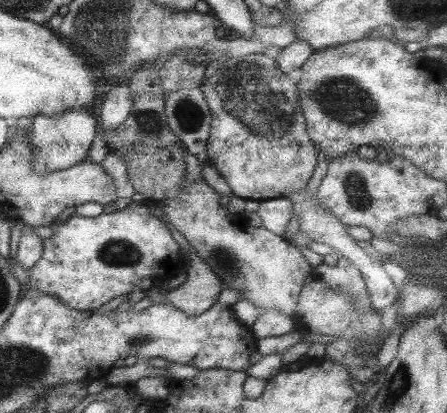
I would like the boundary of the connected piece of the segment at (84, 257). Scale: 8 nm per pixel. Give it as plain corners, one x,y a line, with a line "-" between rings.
138,198
123,210
109,214
101,213
95,217
73,215
60,225
53,227
55,234
42,240
44,249
41,258
27,270
29,282
25,288
55,295
65,306
73,310
92,312
116,296
140,290
139,280
143,278
150,278
158,287
163,283
176,282
183,276
184,268
186,268
186,258
179,243
175,244
174,234
157,236
159,234
157,218
145,211

